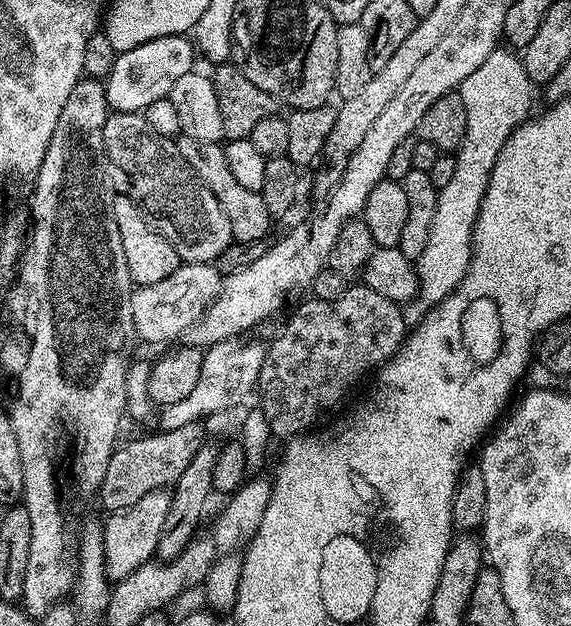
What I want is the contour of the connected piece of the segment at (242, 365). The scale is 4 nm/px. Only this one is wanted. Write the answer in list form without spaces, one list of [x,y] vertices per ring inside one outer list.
[[[233,338],[215,344],[207,349],[202,358],[202,374],[194,386],[194,391],[187,398],[180,399],[170,406],[160,408],[159,427],[163,431],[178,430],[187,424],[203,421],[203,416],[212,416],[215,412],[224,412],[235,404],[240,404],[254,392],[259,382],[259,371],[265,356],[265,345],[256,340]]]

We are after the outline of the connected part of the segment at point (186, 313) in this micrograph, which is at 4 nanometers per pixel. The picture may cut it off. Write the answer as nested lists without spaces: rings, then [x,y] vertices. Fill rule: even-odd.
[[[182,262],[170,278],[162,282],[150,282],[133,287],[130,314],[134,330],[139,339],[148,344],[171,345],[179,341],[185,332],[189,332],[202,318],[204,311],[214,302],[220,293],[222,277],[215,263],[189,264]]]

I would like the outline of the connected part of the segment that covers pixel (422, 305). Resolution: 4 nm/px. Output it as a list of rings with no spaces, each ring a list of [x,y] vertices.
[[[497,47],[478,70],[474,70],[466,82],[458,89],[462,98],[462,106],[466,106],[466,134],[459,148],[455,149],[454,174],[450,183],[438,190],[438,206],[434,206],[434,222],[430,225],[430,238],[426,241],[426,250],[415,260],[416,276],[420,279],[420,289],[416,297],[403,305],[404,318],[408,326],[415,326],[436,304],[442,303],[462,282],[472,261],[472,235],[476,229],[476,219],[482,206],[482,198],[486,194],[486,186],[490,182],[490,174],[494,170],[494,162],[498,162],[498,154],[502,154],[502,146],[510,138],[510,134],[525,120],[529,119],[532,108],[532,88],[534,82],[526,74],[523,59],[515,51],[507,47]]]

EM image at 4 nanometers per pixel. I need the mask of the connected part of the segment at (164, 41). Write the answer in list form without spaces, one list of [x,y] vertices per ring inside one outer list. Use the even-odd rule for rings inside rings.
[[[185,35],[151,39],[132,50],[119,53],[104,82],[109,109],[115,112],[142,112],[151,102],[167,99],[175,82],[193,71],[194,56],[195,45]]]

